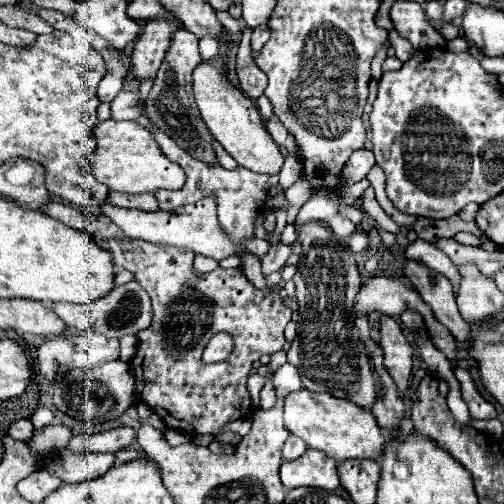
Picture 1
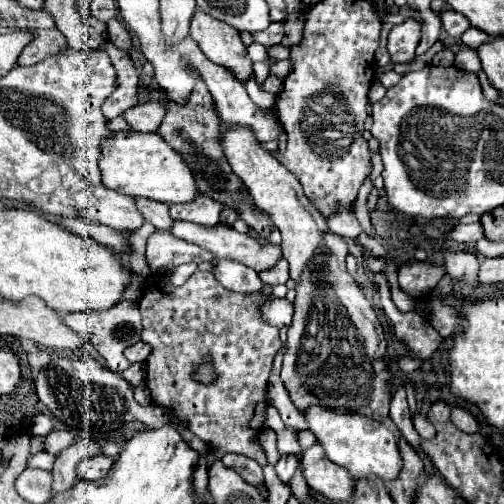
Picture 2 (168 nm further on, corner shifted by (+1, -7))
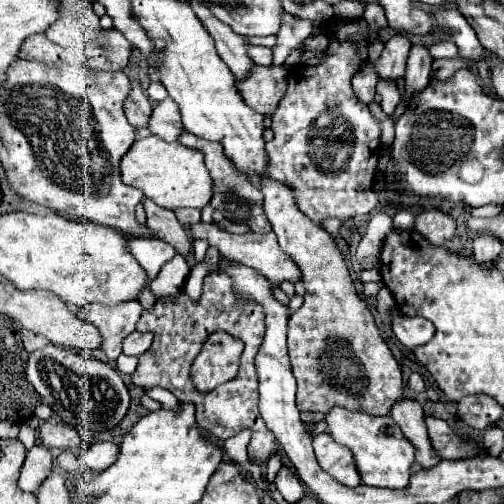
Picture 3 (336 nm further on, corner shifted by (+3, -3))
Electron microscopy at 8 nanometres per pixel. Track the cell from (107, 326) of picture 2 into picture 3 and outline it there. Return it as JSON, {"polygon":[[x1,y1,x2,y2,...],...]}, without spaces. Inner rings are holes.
{"polygon":[[128,300,118,306,100,306,100,304,88,304,84,306,78,316,84,320,90,320,100,328,104,336,102,350,110,360,116,360,122,354,122,342,128,334,136,330,136,322,142,316,142,306,138,300]]}

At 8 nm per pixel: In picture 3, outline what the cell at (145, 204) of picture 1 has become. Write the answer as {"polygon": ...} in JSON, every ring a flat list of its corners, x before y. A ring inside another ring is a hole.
{"polygon":[[144,200,146,216,148,216,148,230,154,232,158,240,164,240,166,244,174,246,176,254,182,254,184,258,190,256,192,252,192,240,188,230,176,220,174,212,168,208,160,208,158,204,152,204,152,200]]}

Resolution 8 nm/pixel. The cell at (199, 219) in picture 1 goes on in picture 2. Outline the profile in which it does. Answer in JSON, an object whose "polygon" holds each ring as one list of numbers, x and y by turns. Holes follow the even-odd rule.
{"polygon":[[174,220,170,232,172,232,176,238,182,238,182,240,186,240,186,242,192,242,192,244,202,246,204,250,212,252,216,258,242,262,242,264,254,268,256,272,262,272,262,270,274,266,274,264,278,262,278,258,282,256,280,246,274,246,274,244,262,244,262,242,258,242,256,238,246,236,246,234,240,234,240,232,236,232,234,228,224,226,224,224,202,226,202,224,194,224,194,222,186,222,186,220]]}

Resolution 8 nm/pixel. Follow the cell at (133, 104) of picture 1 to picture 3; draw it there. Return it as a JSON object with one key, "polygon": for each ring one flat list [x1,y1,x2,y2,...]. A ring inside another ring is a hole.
{"polygon":[[172,98,162,100,154,106,150,116,150,130,152,134,160,136,166,142,176,142,178,136,184,132,184,126,180,120,180,108]]}

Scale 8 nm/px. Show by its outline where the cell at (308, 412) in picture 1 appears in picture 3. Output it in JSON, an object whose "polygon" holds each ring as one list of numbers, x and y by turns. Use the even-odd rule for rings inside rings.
{"polygon":[[332,408,326,416,328,434,354,454,362,482,378,488,406,488,410,482,410,468,414,464,414,446,406,440,398,424,390,416,368,416,364,412,350,412,346,408]]}

